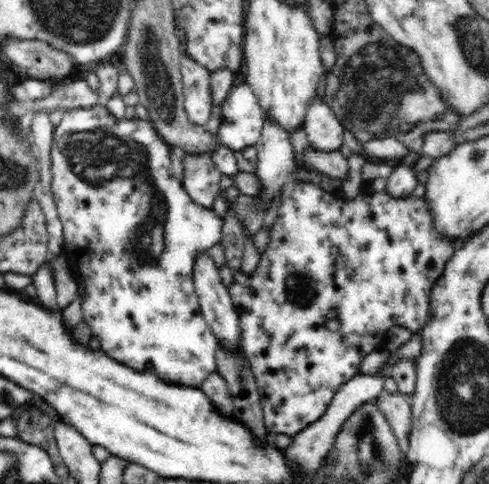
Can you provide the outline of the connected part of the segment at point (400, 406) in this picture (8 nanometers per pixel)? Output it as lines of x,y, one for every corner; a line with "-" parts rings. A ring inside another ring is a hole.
399,391
388,394
385,400
379,400
377,396
375,404
377,404
377,408
381,410
381,413
387,418
387,422
392,427
399,448
407,449
412,423
409,398

